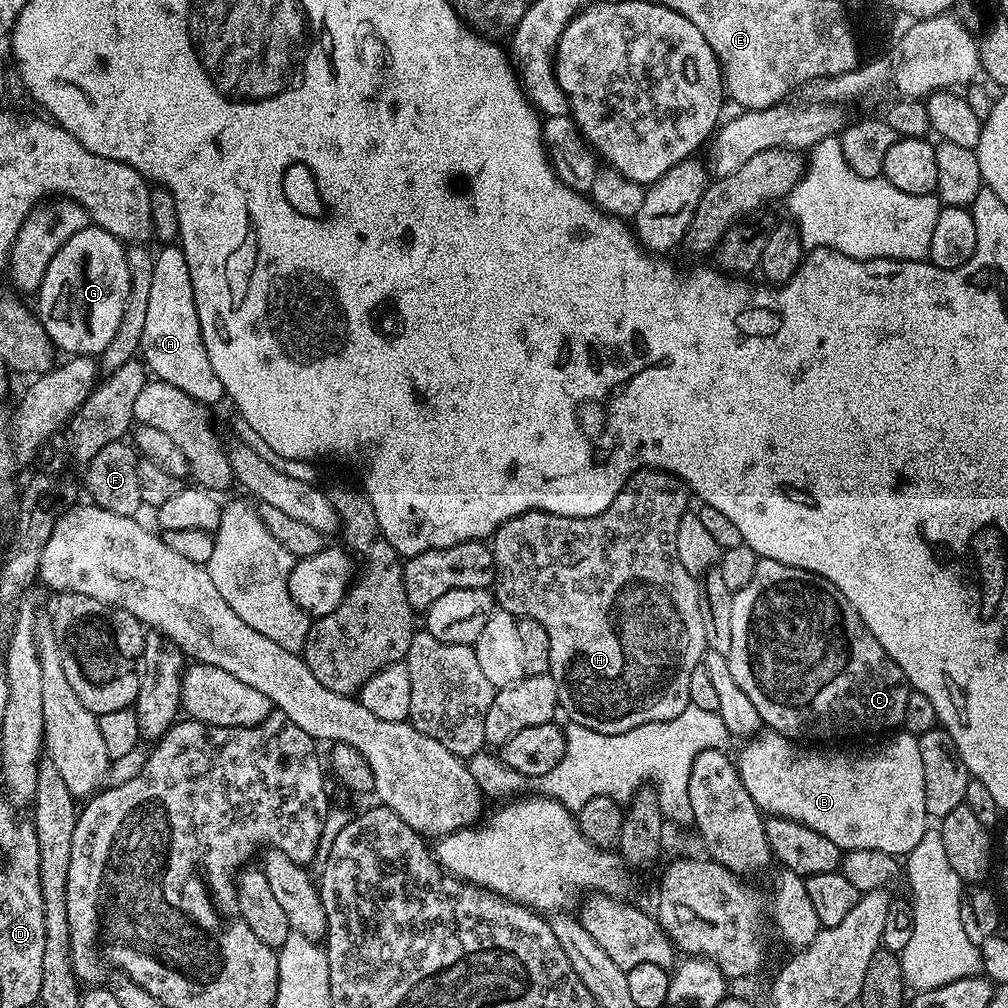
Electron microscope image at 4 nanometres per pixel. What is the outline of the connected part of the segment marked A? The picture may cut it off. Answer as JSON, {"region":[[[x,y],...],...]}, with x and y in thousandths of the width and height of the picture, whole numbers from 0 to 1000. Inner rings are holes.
{"region":[[[163,244],[158,247],[153,264],[153,281],[149,284],[149,304],[145,308],[145,327],[141,331],[141,357],[148,370],[156,377],[163,377],[169,383],[177,383],[185,391],[203,403],[211,403],[223,396],[220,379],[208,363],[208,351],[200,339],[200,323],[196,319],[196,308],[192,304],[192,284],[188,280],[188,264],[185,264],[185,252],[177,244]]]}

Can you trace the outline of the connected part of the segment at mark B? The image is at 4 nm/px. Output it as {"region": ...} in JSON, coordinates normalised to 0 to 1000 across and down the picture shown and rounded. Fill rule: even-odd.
{"region":[[[758,724],[739,737],[742,739],[735,744],[734,751],[729,751],[728,757],[734,765],[736,780],[740,780],[740,788],[744,788],[755,807],[792,815],[815,827],[815,831],[823,831],[823,835],[837,845],[871,843],[897,851],[911,839],[915,827],[923,820],[919,804],[919,767],[912,733],[896,724],[881,733],[885,732],[866,746],[813,746],[810,743],[813,741],[799,740],[773,726]]]}

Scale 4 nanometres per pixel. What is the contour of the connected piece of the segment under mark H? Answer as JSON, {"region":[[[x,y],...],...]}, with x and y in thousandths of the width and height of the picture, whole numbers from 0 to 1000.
{"region":[[[636,464],[634,468],[629,468],[627,473],[617,482],[617,486],[613,490],[613,494],[609,494],[609,498],[605,498],[602,508],[593,510],[592,512],[555,512],[554,510],[546,510],[545,508],[523,508],[522,510],[514,510],[510,514],[506,514],[499,520],[492,529],[486,534],[486,543],[490,550],[490,558],[492,559],[492,577],[490,580],[490,595],[494,600],[495,606],[505,607],[507,611],[513,613],[521,611],[522,613],[530,613],[530,617],[535,617],[540,624],[542,630],[546,632],[546,661],[544,666],[550,673],[550,677],[554,681],[554,692],[556,693],[555,705],[560,706],[564,711],[566,717],[573,720],[581,720],[581,724],[589,724],[593,728],[617,728],[621,724],[629,724],[633,720],[641,720],[645,716],[665,716],[665,712],[673,712],[673,708],[677,708],[677,704],[681,704],[685,700],[685,672],[688,670],[688,665],[695,662],[699,647],[702,646],[702,638],[700,637],[700,624],[696,621],[696,605],[694,604],[694,581],[691,572],[685,570],[681,565],[681,562],[677,562],[677,557],[673,555],[673,518],[677,518],[677,510],[684,507],[685,489],[683,481],[673,473],[665,471],[663,468],[654,468],[651,464]]]}

